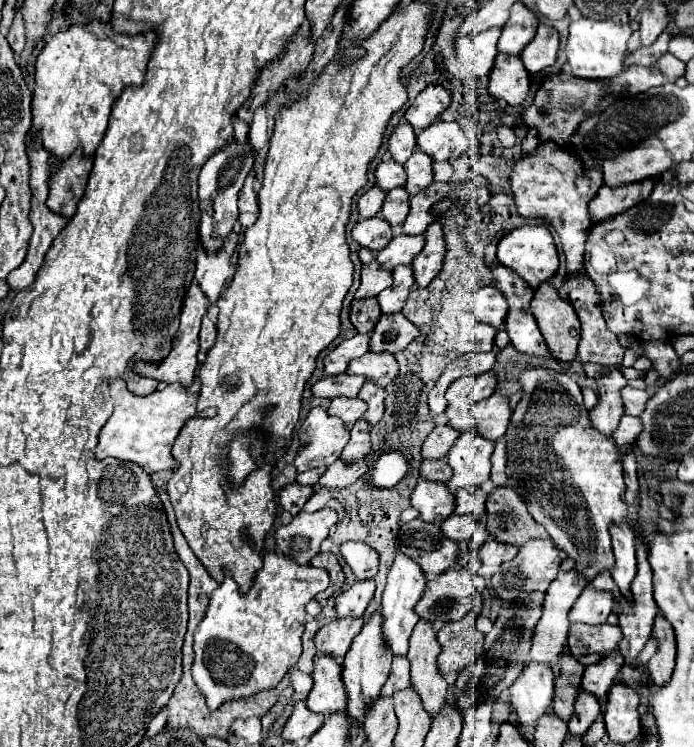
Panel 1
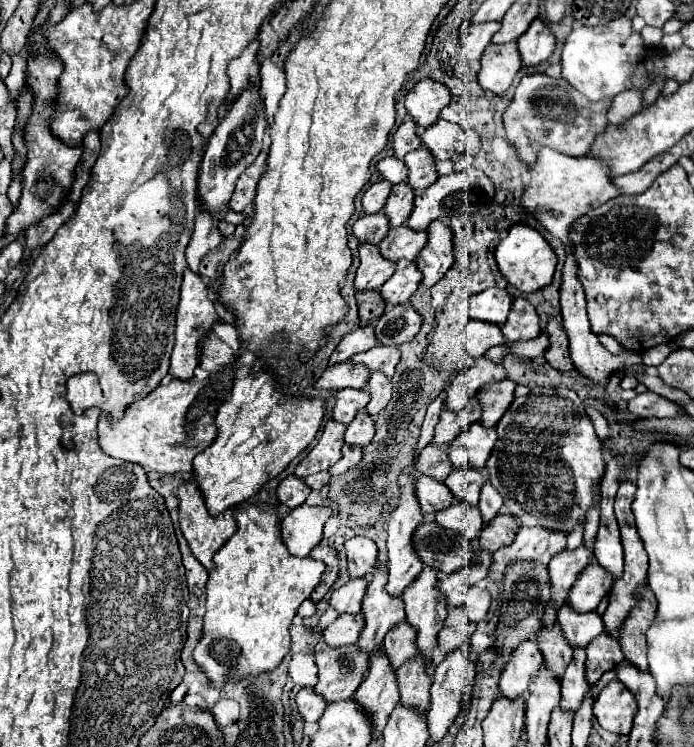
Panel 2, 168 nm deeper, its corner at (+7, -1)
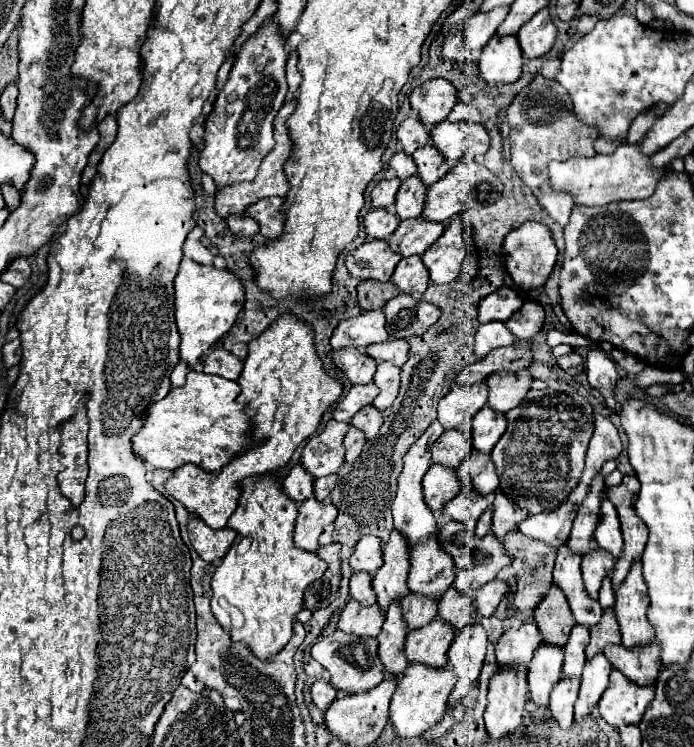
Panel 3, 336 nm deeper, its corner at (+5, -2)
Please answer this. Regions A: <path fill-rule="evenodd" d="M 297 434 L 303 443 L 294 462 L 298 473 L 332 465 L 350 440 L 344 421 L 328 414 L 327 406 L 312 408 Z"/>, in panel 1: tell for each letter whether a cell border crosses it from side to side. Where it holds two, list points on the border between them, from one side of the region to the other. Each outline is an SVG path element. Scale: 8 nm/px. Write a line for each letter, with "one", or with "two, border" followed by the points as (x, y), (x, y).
A: one

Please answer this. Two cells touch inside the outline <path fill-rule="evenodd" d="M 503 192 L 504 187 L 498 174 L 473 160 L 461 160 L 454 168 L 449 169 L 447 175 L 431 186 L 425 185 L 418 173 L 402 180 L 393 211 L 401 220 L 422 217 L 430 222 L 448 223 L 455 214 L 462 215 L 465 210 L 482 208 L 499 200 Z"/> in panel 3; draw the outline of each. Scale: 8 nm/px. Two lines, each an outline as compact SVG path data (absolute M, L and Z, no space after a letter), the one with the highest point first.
M461 160L447 175L440 178L436 184L428 186L425 205L421 217L430 222L448 223L455 214L465 213L465 210L482 208L499 200L504 192L502 180L498 174L489 171L473 160Z
M418 173L402 180L393 207L397 217L401 220L421 217L427 192L428 186L420 180Z

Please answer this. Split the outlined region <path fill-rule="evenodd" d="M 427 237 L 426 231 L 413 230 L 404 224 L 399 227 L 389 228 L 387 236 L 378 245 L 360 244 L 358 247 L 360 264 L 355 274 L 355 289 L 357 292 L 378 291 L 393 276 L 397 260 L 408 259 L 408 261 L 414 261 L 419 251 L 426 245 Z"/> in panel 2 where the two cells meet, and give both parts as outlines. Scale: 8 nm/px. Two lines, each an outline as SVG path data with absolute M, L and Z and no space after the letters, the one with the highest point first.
M406 224L389 228L387 236L378 243L382 258L397 262L398 259L414 261L427 243L427 232L413 230Z
M360 244L358 250L360 264L355 274L355 289L378 291L393 276L396 262L382 258L378 245Z

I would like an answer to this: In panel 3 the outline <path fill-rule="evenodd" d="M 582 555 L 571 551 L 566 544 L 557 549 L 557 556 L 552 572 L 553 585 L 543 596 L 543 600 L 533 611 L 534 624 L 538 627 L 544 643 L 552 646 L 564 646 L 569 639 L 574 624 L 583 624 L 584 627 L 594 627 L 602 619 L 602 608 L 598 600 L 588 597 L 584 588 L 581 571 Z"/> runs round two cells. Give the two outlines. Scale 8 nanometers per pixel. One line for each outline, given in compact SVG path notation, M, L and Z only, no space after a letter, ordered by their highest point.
M566 544L557 549L552 572L553 585L563 591L572 616L577 624L594 627L602 619L602 608L598 600L588 597L581 571L582 555L571 551Z
M552 585L531 614L544 643L552 646L567 643L576 621L560 588Z

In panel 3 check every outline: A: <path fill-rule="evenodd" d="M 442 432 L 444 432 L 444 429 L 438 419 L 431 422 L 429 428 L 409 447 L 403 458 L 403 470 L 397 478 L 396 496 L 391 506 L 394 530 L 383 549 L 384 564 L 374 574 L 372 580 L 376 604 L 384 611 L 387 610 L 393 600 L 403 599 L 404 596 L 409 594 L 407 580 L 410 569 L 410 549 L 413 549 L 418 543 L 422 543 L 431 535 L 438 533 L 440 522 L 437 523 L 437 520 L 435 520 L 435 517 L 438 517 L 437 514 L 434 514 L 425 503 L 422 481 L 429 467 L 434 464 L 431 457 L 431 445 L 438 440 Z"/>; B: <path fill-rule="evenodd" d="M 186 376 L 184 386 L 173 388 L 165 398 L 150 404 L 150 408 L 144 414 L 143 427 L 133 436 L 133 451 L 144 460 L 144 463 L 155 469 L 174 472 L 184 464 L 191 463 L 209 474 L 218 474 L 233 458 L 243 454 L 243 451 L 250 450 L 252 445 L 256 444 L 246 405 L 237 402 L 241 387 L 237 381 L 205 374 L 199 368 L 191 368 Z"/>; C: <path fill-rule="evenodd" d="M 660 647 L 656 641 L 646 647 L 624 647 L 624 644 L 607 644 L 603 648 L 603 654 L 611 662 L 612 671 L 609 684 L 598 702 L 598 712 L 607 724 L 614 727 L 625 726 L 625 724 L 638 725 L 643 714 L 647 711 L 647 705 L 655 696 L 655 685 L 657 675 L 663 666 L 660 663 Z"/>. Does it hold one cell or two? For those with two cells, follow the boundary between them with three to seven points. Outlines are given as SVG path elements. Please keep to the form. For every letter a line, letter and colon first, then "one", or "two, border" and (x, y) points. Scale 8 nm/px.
A: two, border (394, 529), (403, 536), (410, 548)
B: one
C: two, border (612, 669), (619, 670), (636, 683), (653, 685)

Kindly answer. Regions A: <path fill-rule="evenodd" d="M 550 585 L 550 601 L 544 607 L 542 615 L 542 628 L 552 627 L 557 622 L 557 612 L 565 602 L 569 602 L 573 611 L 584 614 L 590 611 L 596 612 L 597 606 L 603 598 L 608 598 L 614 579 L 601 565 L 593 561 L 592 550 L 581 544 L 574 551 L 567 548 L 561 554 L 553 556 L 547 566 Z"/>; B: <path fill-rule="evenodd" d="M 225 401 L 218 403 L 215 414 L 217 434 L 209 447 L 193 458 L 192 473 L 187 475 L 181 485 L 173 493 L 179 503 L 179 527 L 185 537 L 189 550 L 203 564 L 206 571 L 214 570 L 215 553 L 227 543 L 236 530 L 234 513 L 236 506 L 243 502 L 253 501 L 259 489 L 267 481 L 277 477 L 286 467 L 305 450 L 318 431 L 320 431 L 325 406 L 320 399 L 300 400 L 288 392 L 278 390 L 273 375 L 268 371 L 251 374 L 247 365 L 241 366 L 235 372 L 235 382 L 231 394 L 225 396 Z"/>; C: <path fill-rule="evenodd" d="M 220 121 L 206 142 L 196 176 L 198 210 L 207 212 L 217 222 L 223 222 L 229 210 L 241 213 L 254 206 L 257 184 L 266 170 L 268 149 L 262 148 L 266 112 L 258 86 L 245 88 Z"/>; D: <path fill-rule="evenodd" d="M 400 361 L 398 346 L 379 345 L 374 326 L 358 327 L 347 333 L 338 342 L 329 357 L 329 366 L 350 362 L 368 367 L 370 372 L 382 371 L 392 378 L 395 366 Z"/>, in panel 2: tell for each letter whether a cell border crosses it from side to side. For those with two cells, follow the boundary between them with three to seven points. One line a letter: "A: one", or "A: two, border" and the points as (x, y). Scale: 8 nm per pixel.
A: two, border (592, 560), (572, 584), (566, 596), (567, 600)
B: two, border (192, 473), (204, 504), (211, 514), (215, 515), (227, 507), (234, 507)
C: two, border (262, 148), (256, 158), (236, 179), (235, 186), (227, 203), (230, 209)
D: two, border (378, 344), (367, 350), (357, 352), (350, 361)

